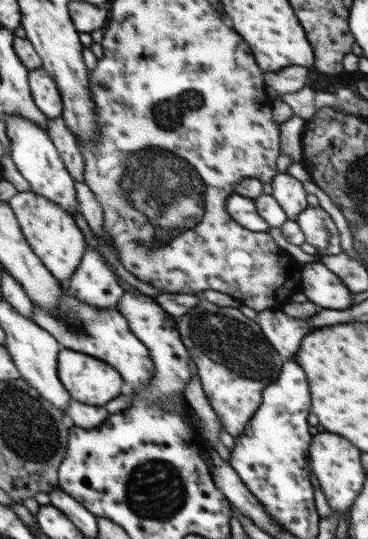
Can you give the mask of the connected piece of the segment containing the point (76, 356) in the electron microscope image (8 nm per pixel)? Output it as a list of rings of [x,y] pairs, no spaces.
[[[64,348],[58,353],[57,371],[70,397],[86,405],[103,406],[121,395],[123,378],[113,366],[96,357]]]

